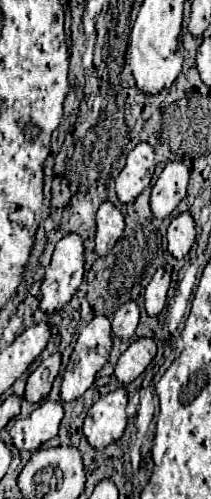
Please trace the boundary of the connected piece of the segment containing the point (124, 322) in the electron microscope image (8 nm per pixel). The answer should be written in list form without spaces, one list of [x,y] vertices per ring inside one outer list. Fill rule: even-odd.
[[[130,300],[116,310],[112,318],[112,330],[118,338],[130,340],[134,336],[138,320],[140,320],[140,306],[136,304],[136,300]]]

